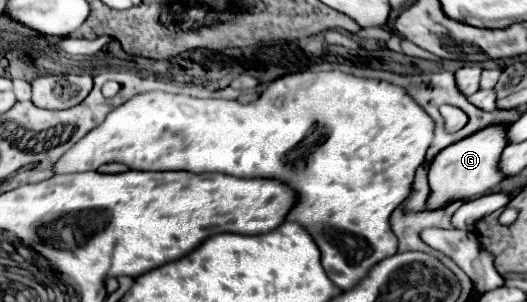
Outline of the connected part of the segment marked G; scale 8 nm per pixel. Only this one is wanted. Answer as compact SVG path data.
M493 124L489 128L481 128L481 132L475 132L473 136L459 140L451 148L445 148L439 156L433 158L433 164L429 168L429 186L431 186L429 208L439 208L449 200L477 198L495 188L505 178L501 176L499 170L499 158L505 148L507 148L505 124Z

